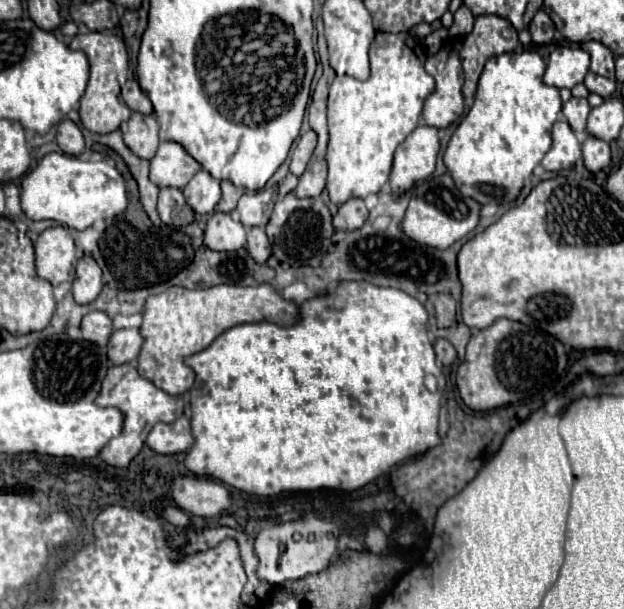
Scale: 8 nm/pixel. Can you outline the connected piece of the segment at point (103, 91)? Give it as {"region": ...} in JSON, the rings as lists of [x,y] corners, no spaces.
{"region":[[[92,31],[76,35],[70,43],[70,49],[84,51],[90,61],[90,81],[84,97],[80,99],[82,125],[94,133],[112,133],[120,129],[120,125],[132,115],[120,95],[128,71],[128,53],[124,40],[111,31]]]}

